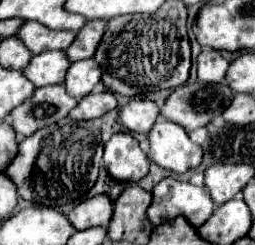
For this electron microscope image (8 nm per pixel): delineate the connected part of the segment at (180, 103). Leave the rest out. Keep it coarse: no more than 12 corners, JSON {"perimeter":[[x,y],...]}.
{"perimeter":[[225,83],[177,87],[161,117],[205,127],[233,99]]}

